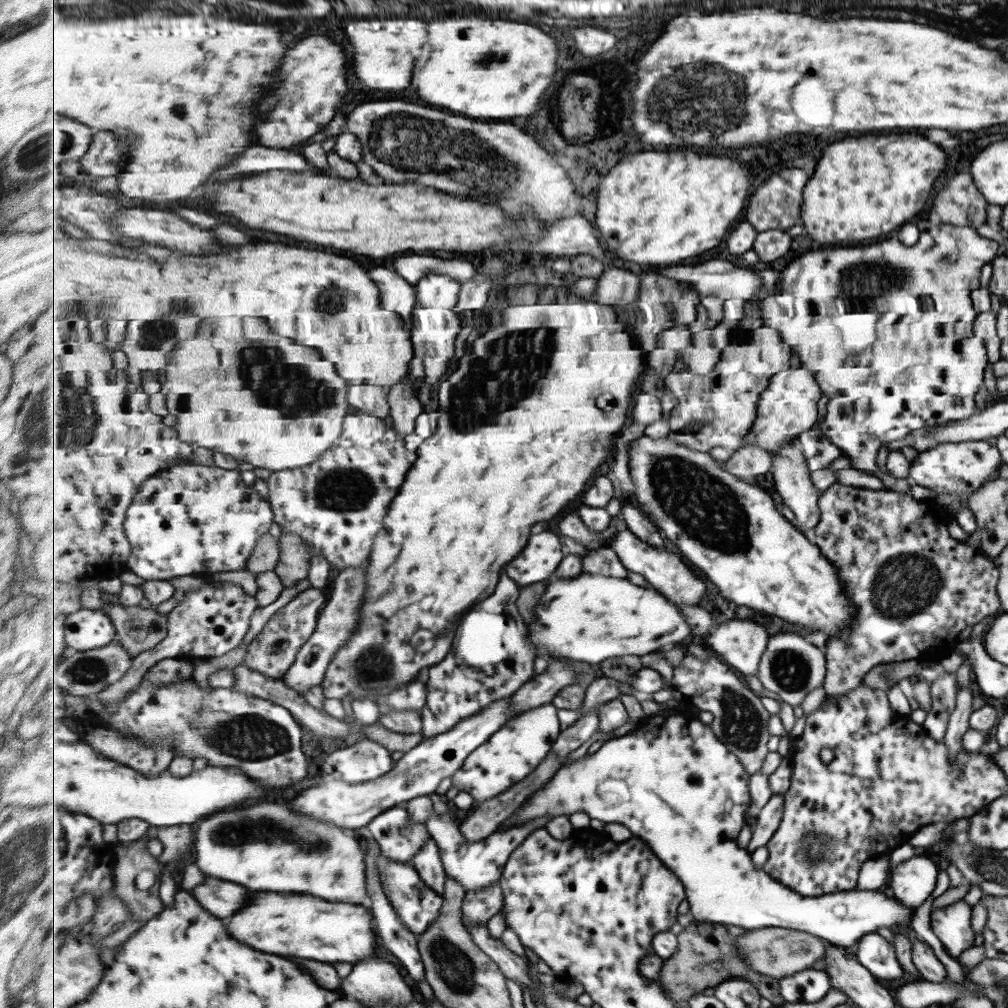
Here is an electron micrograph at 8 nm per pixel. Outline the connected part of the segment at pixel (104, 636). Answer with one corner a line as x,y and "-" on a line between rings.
102,608
79,609
68,615
66,627
70,652
105,648
119,637
113,619

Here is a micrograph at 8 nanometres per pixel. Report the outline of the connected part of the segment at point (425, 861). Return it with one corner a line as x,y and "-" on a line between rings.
431,838
427,842
412,864
419,871
420,877
443,897
448,876
435,839

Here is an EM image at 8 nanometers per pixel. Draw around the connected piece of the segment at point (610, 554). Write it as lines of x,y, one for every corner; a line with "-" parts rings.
601,546
583,555
583,572
585,571
615,578
629,576
629,569
621,562
611,546

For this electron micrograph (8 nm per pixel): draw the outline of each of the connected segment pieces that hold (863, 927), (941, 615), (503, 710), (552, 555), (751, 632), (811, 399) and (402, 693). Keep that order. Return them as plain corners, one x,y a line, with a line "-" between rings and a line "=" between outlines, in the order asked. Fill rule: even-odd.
671,716
667,720
654,718
649,726
644,723
639,728
621,737
610,738
592,755
585,755
575,762
564,764
545,789
533,794
511,816
512,826
547,817
547,815
570,815
583,811
590,818
603,823
616,822
626,826
632,836
642,837
651,842
651,848
659,859
667,862
675,874
679,874
686,886
686,899
697,921
731,924
749,930
783,928
811,933
837,946
853,946
863,936
879,927
909,930
908,925
915,908
903,906
894,897
875,890
855,890
842,893
808,897
791,890
778,879
767,874
763,868
757,869
751,861
751,853
737,846
737,838
746,825
747,810
753,807
749,796
751,774
737,755
715,735
707,724
699,720
685,720
683,716
=
837,483
820,492
817,507
819,523
812,528
812,541
838,568
843,587
847,588
847,598
851,598
851,602
859,608
855,622
851,622
851,626
839,637
831,637
824,644
826,671
822,688
825,699
851,692
861,683
863,675
879,663
952,652
958,634
965,626
973,627
999,608
996,595
998,567
995,560
983,552
980,536
969,534
965,542
951,538
946,527
947,517
934,504
913,499
905,492
855,488
=
509,698
495,701
495,704
483,709
482,713
459,722
455,729
425,739
419,746
405,753
395,763
393,770
385,776
360,784
335,780
303,792
297,800
293,800
291,807
315,819
323,819
355,832
368,826
375,817
387,812
390,808
404,805
421,795
435,796
435,790
441,784
441,780
453,777
475,750
490,742
490,739
515,716
516,712
511,707
=
535,534
531,536
527,550
523,550
523,554
519,554
519,558
507,566
507,574
511,574
511,578
515,578
515,582
521,586
543,582
555,574
563,562
563,556
563,542
557,534
=
752,618
729,619
718,625
703,646
734,667
742,676
758,675
769,632
=
800,365
795,370
787,370
775,374
771,385
762,394
762,400
758,403
759,416
755,420
754,428
747,436
748,445
759,445
777,454
779,447
798,437
801,433
811,430
811,426
817,422
815,404
821,398
819,386
811,370
=
415,678
409,684
393,690
391,694
383,694
377,698
376,704
381,714
404,712
405,710
413,710
422,714
422,710
427,706
428,692
427,684

